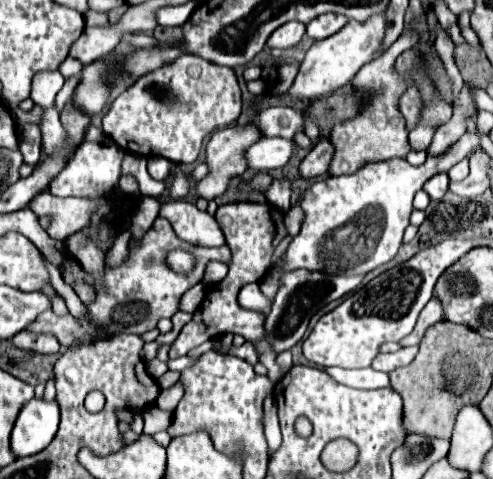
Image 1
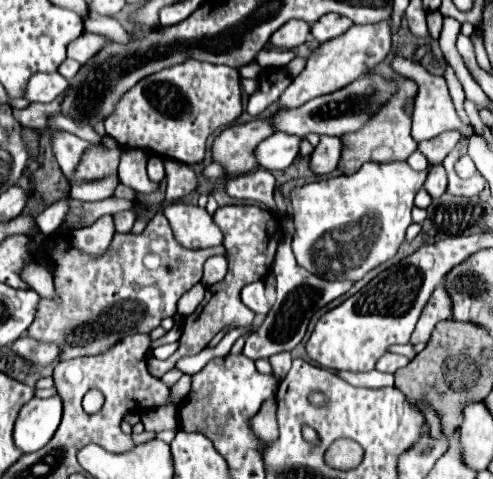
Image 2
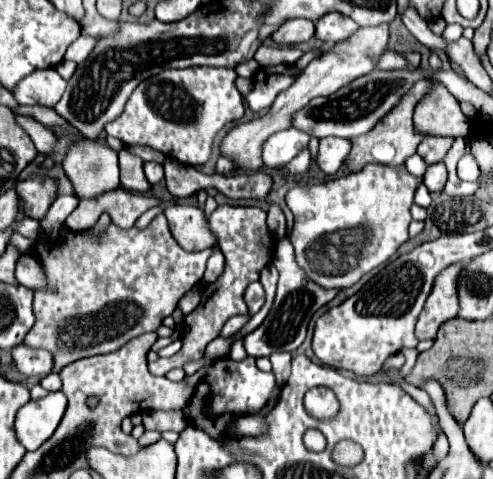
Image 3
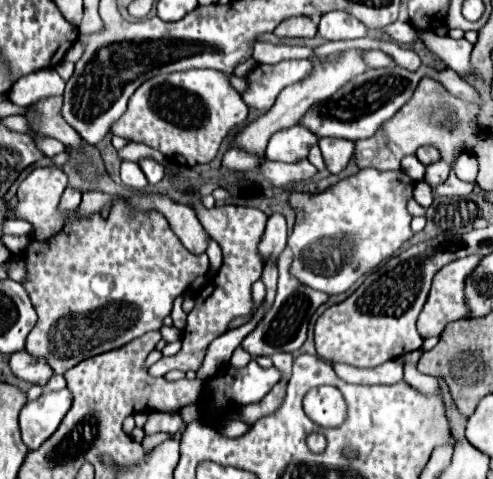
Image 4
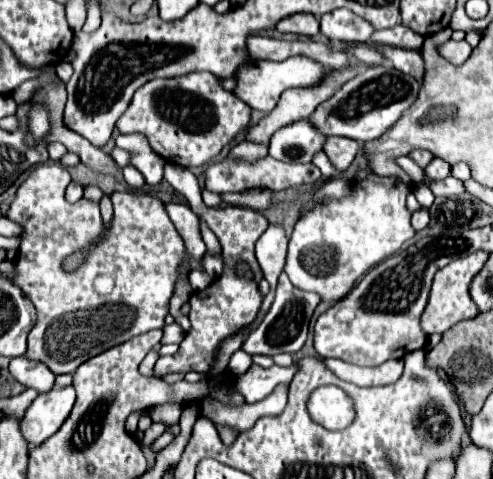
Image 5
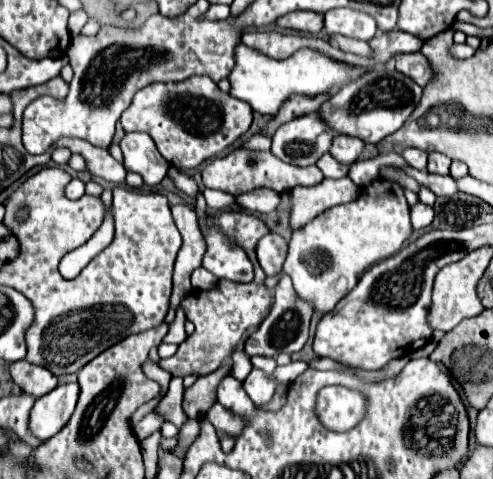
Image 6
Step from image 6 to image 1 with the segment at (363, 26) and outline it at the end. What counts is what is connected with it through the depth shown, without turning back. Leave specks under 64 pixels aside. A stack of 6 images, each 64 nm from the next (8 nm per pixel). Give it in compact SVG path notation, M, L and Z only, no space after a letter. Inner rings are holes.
M320 14L316 20L312 20L312 24L306 26L306 34L314 40L324 40L336 32L340 32L340 28L344 28L348 22L346 16L340 14Z

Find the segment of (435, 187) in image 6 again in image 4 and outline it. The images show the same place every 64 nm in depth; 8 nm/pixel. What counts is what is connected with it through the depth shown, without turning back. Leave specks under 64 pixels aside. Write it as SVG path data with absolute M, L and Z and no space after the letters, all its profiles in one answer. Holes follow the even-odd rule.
M451 168L446 182L444 182L444 184L438 184L434 190L436 190L436 194L440 194L440 196L464 198L464 196L468 196L470 192L472 192L472 184L462 182L462 180L456 180L456 174L453 168Z

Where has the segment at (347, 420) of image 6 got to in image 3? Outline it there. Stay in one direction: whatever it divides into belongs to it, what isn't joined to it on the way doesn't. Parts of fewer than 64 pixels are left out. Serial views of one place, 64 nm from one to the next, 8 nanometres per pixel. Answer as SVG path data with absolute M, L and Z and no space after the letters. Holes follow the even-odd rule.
M314 387L306 392L304 406L318 420L330 420L340 410L336 394L325 387Z

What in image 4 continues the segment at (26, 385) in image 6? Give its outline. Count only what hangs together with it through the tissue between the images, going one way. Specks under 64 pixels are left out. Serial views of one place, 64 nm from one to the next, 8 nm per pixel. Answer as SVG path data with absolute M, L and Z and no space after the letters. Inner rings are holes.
M16 352L16 356L10 356L10 368L20 380L42 388L46 388L46 382L54 376L44 358L34 358L28 352Z

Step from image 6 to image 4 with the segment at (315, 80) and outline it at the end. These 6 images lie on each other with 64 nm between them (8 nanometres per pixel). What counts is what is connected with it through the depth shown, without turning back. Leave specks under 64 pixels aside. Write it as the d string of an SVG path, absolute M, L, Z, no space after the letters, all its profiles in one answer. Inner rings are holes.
M286 60L280 64L258 64L248 76L248 88L242 92L242 100L256 110L270 110L278 94L300 80L306 80L312 72L310 60Z

